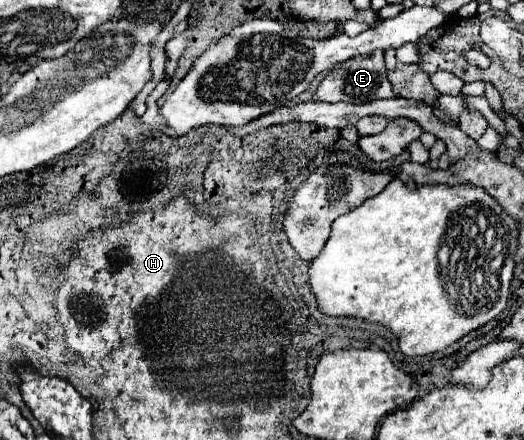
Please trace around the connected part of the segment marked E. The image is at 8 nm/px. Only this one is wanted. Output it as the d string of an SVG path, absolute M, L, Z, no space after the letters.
M375 51L371 55L357 55L351 57L343 63L339 63L335 69L331 69L321 83L317 85L315 93L313 93L313 101L327 101L327 103L335 103L335 101L345 101L345 103L369 103L375 99L389 99L395 97L391 83L387 81L387 69L383 63L383 51Z

